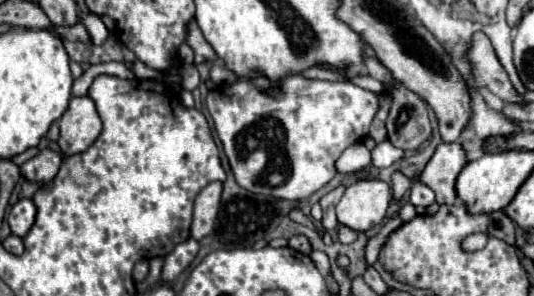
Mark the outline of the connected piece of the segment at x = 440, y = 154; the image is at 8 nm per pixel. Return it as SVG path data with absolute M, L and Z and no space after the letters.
M441 143L421 173L421 183L431 187L437 203L455 203L455 179L465 167L465 153L461 143Z

